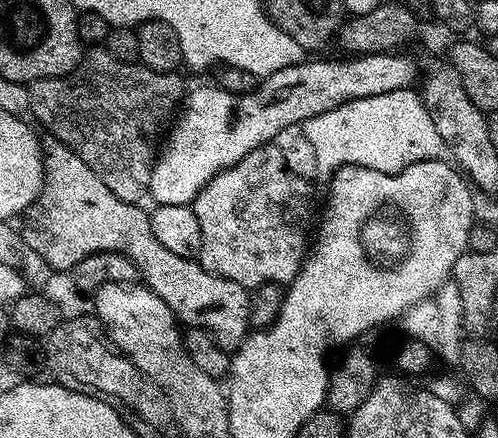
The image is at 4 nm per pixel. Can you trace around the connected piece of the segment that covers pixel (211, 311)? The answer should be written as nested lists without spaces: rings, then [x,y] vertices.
[[[45,138],[42,150],[44,187],[23,216],[24,243],[30,245],[53,272],[71,272],[78,261],[103,251],[125,255],[136,266],[143,286],[158,293],[181,324],[211,332],[213,341],[222,350],[236,352],[250,331],[249,288],[206,270],[196,259],[170,253],[170,249],[164,248],[158,237],[154,237],[149,212],[143,211],[143,206],[119,200],[94,169],[62,140]]]

